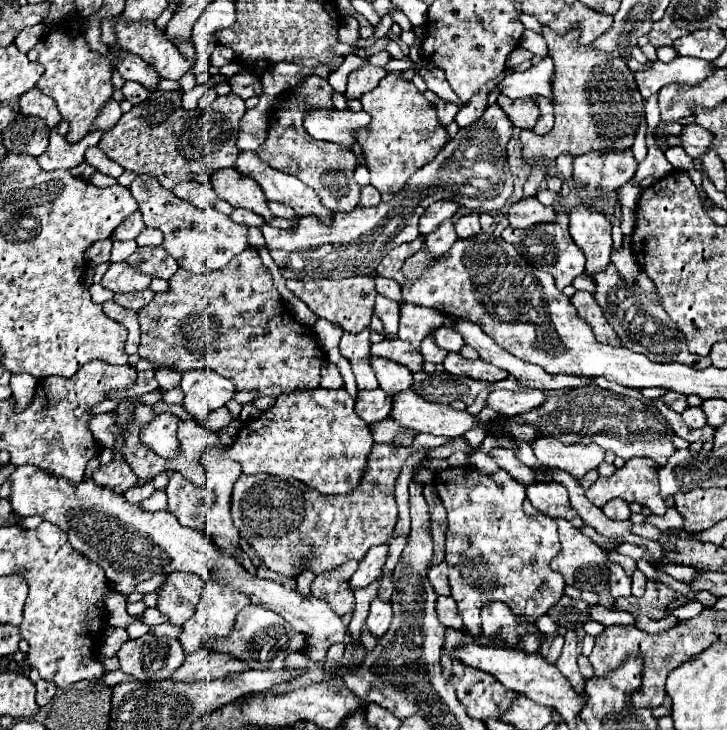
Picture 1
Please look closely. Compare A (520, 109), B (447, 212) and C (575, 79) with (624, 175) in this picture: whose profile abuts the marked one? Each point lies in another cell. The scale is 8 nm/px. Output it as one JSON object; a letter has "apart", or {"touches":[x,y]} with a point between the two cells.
{"A":"apart","B":"apart","C":{"touches":[602,150]}}

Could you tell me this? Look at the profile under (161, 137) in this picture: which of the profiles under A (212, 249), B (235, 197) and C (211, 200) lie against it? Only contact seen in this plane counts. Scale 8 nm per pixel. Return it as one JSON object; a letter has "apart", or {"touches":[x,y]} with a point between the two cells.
{"A":{"touches":[156,178]},"B":{"touches":[224,167]},"C":{"touches":[180,183]}}

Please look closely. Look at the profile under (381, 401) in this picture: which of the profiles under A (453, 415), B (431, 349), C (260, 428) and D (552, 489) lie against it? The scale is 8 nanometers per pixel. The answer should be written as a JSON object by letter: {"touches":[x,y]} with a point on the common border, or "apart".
{"A":{"touches":[391,404]},"B":"apart","C":{"touches":[359,415]},"D":"apart"}

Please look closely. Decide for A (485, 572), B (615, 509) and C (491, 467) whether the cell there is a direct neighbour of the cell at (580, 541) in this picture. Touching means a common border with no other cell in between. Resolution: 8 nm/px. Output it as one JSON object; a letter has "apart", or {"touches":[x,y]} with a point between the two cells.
{"A":{"touches":[557,554]},"B":"apart","C":"apart"}

